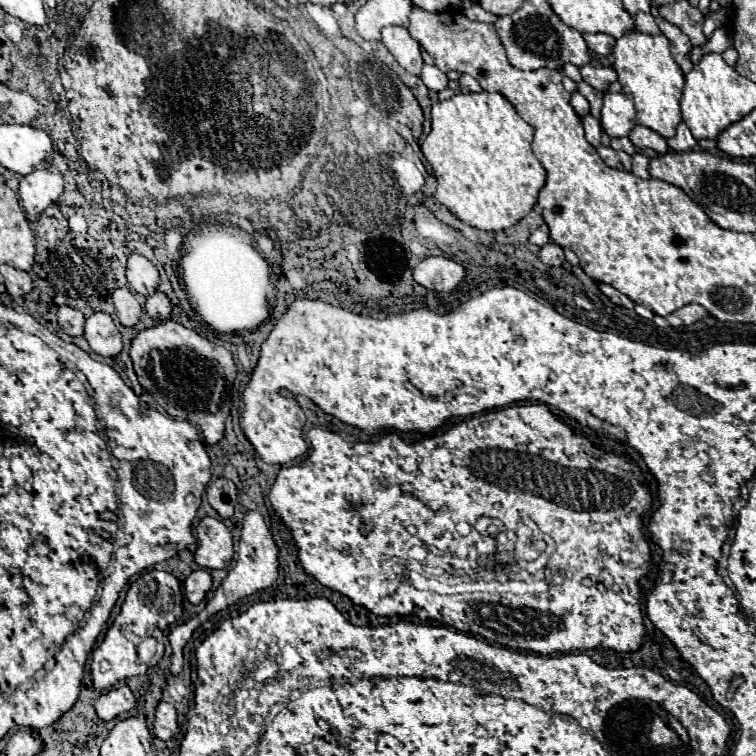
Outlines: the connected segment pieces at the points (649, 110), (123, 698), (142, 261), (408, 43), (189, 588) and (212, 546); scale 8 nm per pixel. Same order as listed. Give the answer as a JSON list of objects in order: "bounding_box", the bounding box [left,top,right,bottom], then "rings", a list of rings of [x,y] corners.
[{"bounding_box":[612,30,684,138],"rings":[[[638,30],[626,32],[622,38],[616,40],[612,48],[614,56],[614,70],[618,74],[618,82],[622,90],[630,94],[636,106],[636,122],[652,128],[664,138],[674,136],[676,126],[680,124],[680,98],[684,88],[684,74],[680,66],[674,62],[670,54],[670,42],[664,34],[642,34]]]},{"bounding_box":[94,686,136,722],"rings":[[[120,686],[120,688],[112,688],[110,692],[104,692],[96,700],[94,706],[96,706],[98,718],[104,720],[104,722],[110,722],[118,714],[132,710],[136,706],[136,698],[134,698],[134,694],[128,686]]]},{"bounding_box":[126,254,158,296],"rings":[[[132,254],[128,258],[126,278],[130,288],[142,296],[150,296],[158,288],[158,268],[140,254]]]},{"bounding_box":[380,26,422,76],"rings":[[[390,26],[382,30],[380,42],[390,50],[390,54],[396,58],[396,62],[408,70],[410,74],[418,76],[422,70],[422,56],[418,42],[410,36],[408,28],[402,26]]]},{"bounding_box":[184,570,212,604],"rings":[[[196,570],[192,572],[186,582],[184,582],[184,592],[186,592],[186,598],[192,602],[192,604],[200,604],[206,596],[206,592],[210,590],[212,586],[212,576],[208,570]]]},{"bounding_box":[194,518,234,570],"rings":[[[204,518],[196,528],[196,536],[198,548],[194,552],[194,562],[210,570],[228,568],[234,556],[230,530],[216,518]]]}]

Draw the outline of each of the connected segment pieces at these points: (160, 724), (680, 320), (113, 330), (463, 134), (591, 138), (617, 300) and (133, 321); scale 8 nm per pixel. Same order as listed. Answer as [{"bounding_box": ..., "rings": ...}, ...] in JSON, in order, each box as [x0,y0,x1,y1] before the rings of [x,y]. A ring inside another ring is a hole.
[{"bounding_box":[154,702,178,740],"rings":[[[160,702],[156,708],[156,720],[154,720],[154,734],[160,740],[170,740],[174,732],[178,730],[176,722],[176,710],[168,702]]]},{"bounding_box":[652,304,708,328],"rings":[[[688,304],[688,306],[680,308],[680,310],[672,312],[670,316],[664,316],[664,318],[662,316],[654,316],[652,322],[656,326],[660,326],[660,328],[664,328],[664,326],[674,326],[676,328],[676,326],[690,326],[690,324],[694,324],[694,322],[706,318],[706,316],[708,316],[708,312],[702,306]]]},{"bounding_box":[84,312,122,358],"rings":[[[94,312],[90,318],[86,318],[84,338],[88,340],[90,348],[104,358],[116,356],[122,350],[122,336],[112,316],[106,312]]]},{"bounding_box":[422,92,546,232],"rings":[[[462,92],[462,94],[456,94],[456,96],[452,96],[452,98],[448,98],[448,100],[442,100],[442,102],[434,102],[432,104],[432,130],[430,130],[430,134],[426,136],[426,140],[422,142],[422,152],[424,152],[424,158],[428,160],[428,164],[432,166],[432,172],[434,172],[434,176],[436,176],[436,180],[438,180],[438,190],[436,190],[436,200],[440,202],[440,204],[444,204],[452,214],[456,214],[464,224],[468,224],[468,226],[474,226],[474,228],[480,228],[480,230],[490,230],[490,232],[498,232],[498,230],[504,230],[504,228],[510,228],[510,226],[514,226],[514,224],[518,224],[524,216],[528,216],[528,212],[534,208],[534,204],[536,204],[536,198],[538,198],[538,192],[540,192],[540,188],[544,186],[544,182],[546,182],[546,170],[544,170],[544,166],[540,164],[540,160],[532,154],[532,148],[530,148],[530,144],[532,144],[532,136],[534,136],[534,128],[528,124],[528,122],[524,122],[518,114],[516,114],[516,110],[502,94],[490,94],[490,92]]]},{"bounding_box":[582,114,602,148],"rings":[[[588,114],[588,116],[584,116],[582,118],[582,124],[584,124],[584,132],[586,132],[586,140],[594,146],[594,148],[598,148],[600,146],[600,136],[602,136],[602,128],[600,128],[600,122],[592,116],[592,114]]]},{"bounding_box":[598,284,636,310],"rings":[[[598,284],[598,288],[600,288],[600,290],[602,290],[602,294],[606,294],[606,296],[616,304],[616,306],[630,308],[630,310],[636,306],[628,296],[624,296],[622,292],[618,292],[618,290],[616,290],[616,288],[612,288],[610,284]]]},{"bounding_box":[112,288,142,326],"rings":[[[118,288],[112,292],[112,302],[116,306],[116,316],[122,326],[136,326],[142,316],[142,306],[136,302],[128,288]]]}]

